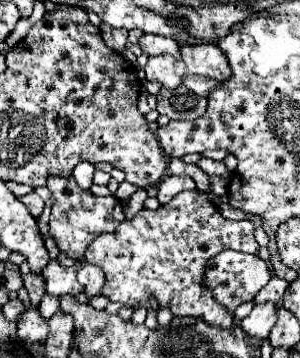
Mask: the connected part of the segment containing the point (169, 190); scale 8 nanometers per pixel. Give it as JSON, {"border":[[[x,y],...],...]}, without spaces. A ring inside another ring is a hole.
{"border":[[[167,176],[161,184],[159,184],[159,196],[157,200],[161,204],[167,204],[171,198],[175,198],[179,192],[183,190],[191,190],[195,188],[195,182],[191,176]]]}

